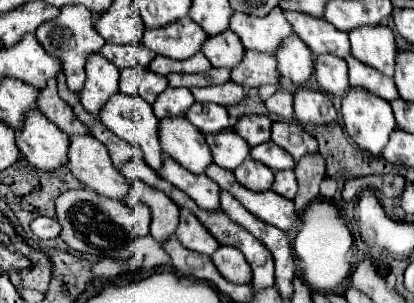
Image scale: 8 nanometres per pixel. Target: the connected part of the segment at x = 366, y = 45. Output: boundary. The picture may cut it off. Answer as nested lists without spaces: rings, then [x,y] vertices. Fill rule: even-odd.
[[[387,26],[357,28],[357,32],[349,32],[349,40],[351,40],[351,54],[357,60],[393,78],[397,48],[393,32]]]

